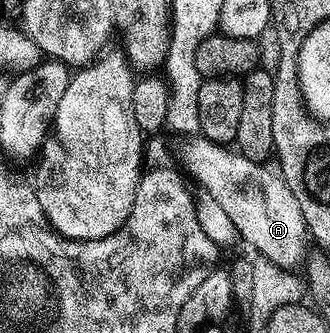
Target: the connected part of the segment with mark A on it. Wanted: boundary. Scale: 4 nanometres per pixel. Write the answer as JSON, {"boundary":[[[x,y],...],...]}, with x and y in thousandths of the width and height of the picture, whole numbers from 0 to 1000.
{"boundary":[[[603,399],[555,417],[533,459],[542,498],[588,550],[621,568],[615,577],[627,589],[664,610],[715,676],[730,721],[748,739],[776,730],[842,790],[873,796],[897,781],[909,742],[933,742],[930,676],[903,598],[861,532],[827,505],[818,511],[791,486],[745,477],[718,450],[661,435]]]}

